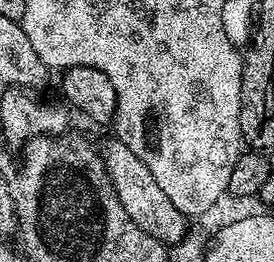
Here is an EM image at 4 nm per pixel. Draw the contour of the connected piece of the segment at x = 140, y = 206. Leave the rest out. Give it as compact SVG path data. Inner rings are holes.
M115 138L109 140L109 144L102 148L104 165L110 182L118 194L118 202L122 202L126 214L130 214L130 218L134 218L135 224L142 226L146 234L158 238L166 246L182 243L184 235L188 232L189 217L184 216L182 210L178 210L178 206L174 206L174 202L166 198L166 194L162 194L162 186L154 182L150 170L140 161L138 154L130 150L130 146Z

